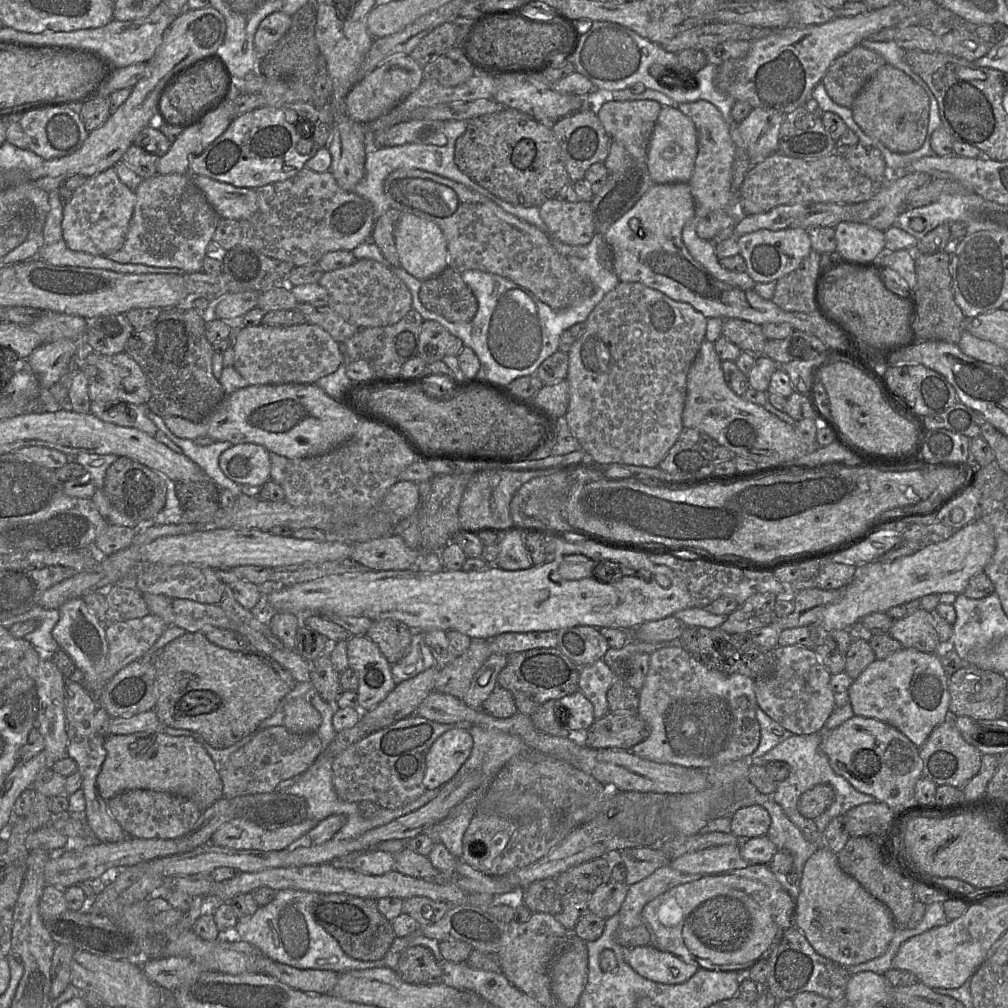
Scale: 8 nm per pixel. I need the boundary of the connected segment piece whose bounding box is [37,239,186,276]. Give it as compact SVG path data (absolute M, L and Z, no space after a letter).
M63 239L41 247L37 258L53 266L71 266L83 268L97 268L124 274L176 274L186 272L178 268L161 268L143 264L120 264L106 256L95 256L84 252L70 250Z

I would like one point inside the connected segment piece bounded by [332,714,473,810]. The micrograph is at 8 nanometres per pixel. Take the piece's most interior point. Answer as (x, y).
(387, 767)

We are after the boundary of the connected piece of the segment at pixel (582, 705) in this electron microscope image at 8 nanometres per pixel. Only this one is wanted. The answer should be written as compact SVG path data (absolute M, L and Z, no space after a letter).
M579 690L564 696L557 702L558 706L564 708L564 711L561 710L559 713L559 718L562 716L562 719L565 720L564 727L567 725L570 732L587 730L596 720L592 703Z

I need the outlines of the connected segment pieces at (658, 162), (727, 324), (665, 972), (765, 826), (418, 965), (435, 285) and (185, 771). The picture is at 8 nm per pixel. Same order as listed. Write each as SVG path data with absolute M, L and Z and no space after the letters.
M662 106L649 140L646 165L655 184L688 183L698 153L698 133L693 121L677 106Z
M724 319L722 336L737 345L741 351L747 351L755 356L762 356L767 338L761 325L740 319Z
M652 945L629 949L626 962L643 978L667 985L682 984L701 968Z
M759 804L739 809L731 819L731 834L740 840L767 835L771 824L769 813Z
M411 946L403 951L394 972L402 981L417 986L443 982L442 967L433 952L423 946Z
M449 267L436 276L423 281L419 298L425 308L443 316L450 322L469 322L478 310L477 299L463 281L461 273Z
M163 730L109 734L104 747L107 755L96 784L106 801L126 790L145 789L177 794L193 801L204 811L223 797L220 767L192 737L170 736Z

